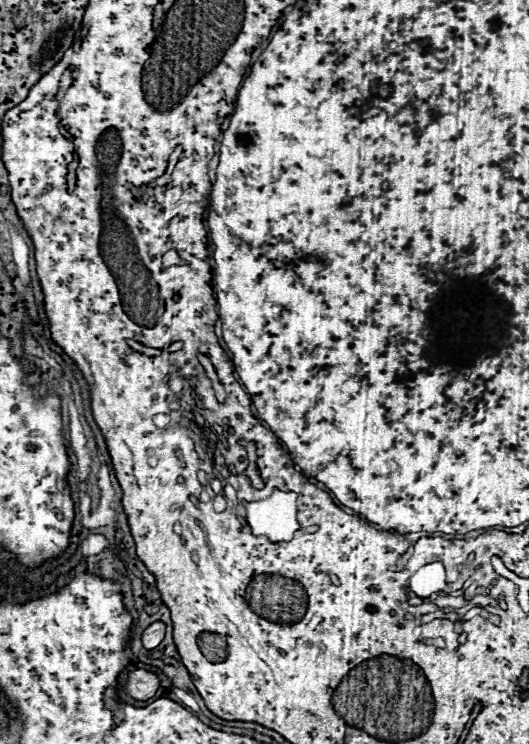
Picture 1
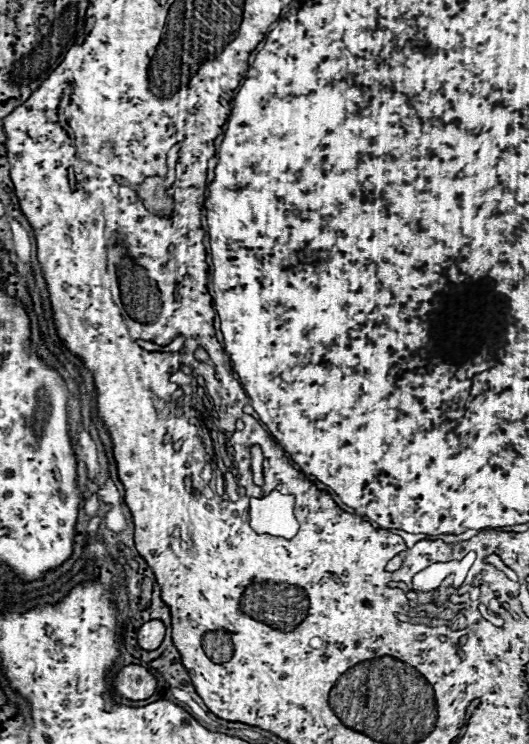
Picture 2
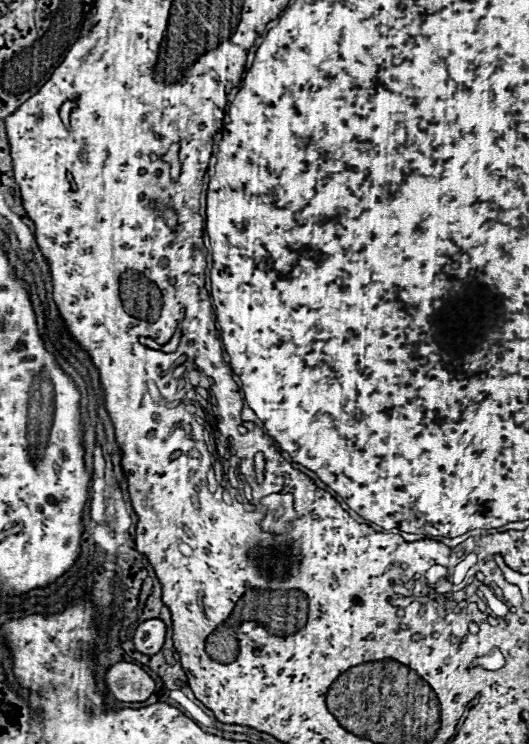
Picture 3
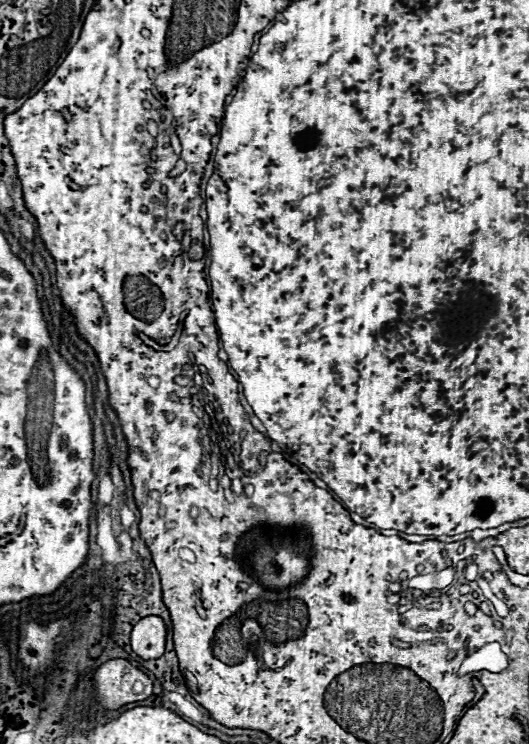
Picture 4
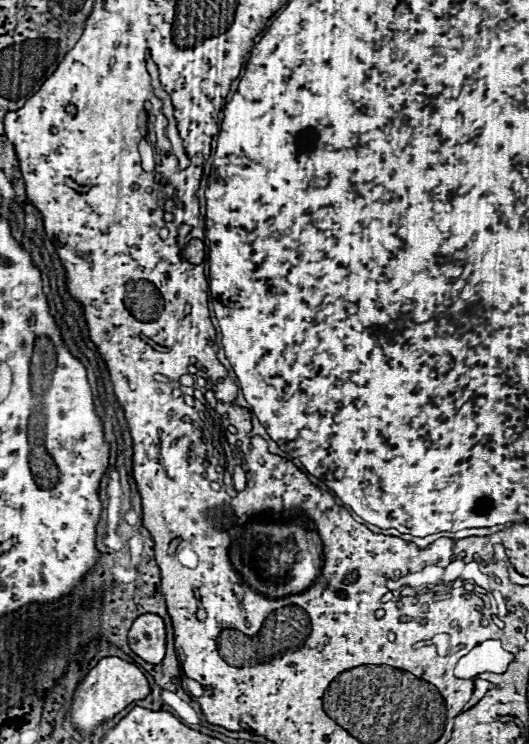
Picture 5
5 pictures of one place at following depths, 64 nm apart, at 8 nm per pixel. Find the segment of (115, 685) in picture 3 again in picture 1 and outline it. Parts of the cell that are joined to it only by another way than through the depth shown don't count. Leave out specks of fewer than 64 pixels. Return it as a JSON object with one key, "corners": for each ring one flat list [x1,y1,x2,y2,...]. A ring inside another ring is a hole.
{"corners":[[135,668,126,674,126,682,124,682,124,690,136,698,136,700,148,700,156,694,160,686,160,680,154,672,145,669]]}

